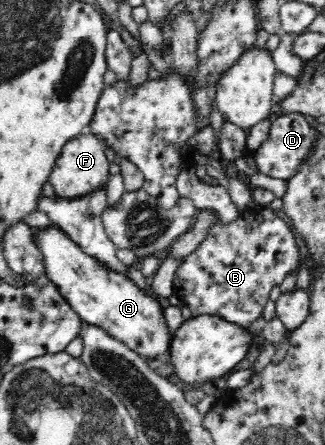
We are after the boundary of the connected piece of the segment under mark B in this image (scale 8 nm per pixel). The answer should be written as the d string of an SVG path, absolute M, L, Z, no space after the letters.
M254 203L252 205L252 207L242 210L240 213L240 219L236 219L236 221L234 221L234 223L230 223L230 225L224 225L223 223L221 223L221 221L219 221L219 216L218 216L218 223L216 223L216 225L214 225L214 227L212 227L212 229L210 229L210 233L208 233L208 235L206 235L206 238L202 242L203 243L191 255L184 257L184 263L182 263L182 265L180 265L180 269L178 269L178 273L176 273L176 279L174 279L173 294L175 294L178 298L181 299L182 302L184 302L186 305L188 305L188 307L191 309L191 312L193 315L192 317L196 317L197 315L204 315L204 314L206 314L206 315L220 314L220 316L222 316L222 318L224 318L225 320L230 320L230 322L240 324L240 326L244 326L244 328L248 329L248 327L250 327L250 325L258 317L260 317L260 315L262 315L262 311L265 308L266 302L268 301L268 297L270 297L270 291L272 291L272 287L279 286L282 283L282 281L284 281L284 278L292 270L295 270L296 268L298 268L298 265L300 265L300 257L301 257L300 251L299 251L300 248L298 247L296 237L294 237L294 234L292 233L292 229L287 224L287 220L283 216L281 216L277 212L275 212L274 210L272 210L268 207L261 207L260 205L257 205L256 203Z

